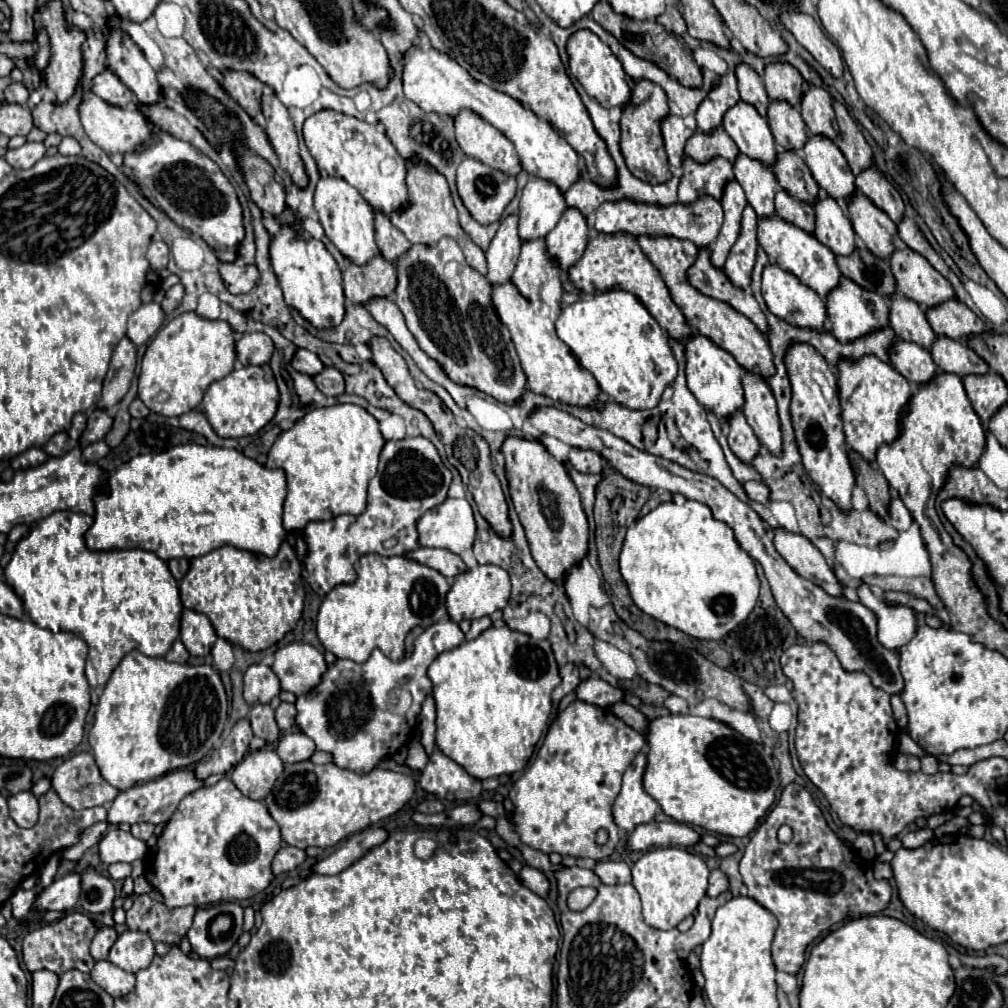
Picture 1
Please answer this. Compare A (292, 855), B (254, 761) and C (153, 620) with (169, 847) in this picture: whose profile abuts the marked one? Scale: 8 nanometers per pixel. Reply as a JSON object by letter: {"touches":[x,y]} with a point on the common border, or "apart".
{"A":{"touches":[271,862]},"B":{"touches":[241,792]},"C":"apart"}

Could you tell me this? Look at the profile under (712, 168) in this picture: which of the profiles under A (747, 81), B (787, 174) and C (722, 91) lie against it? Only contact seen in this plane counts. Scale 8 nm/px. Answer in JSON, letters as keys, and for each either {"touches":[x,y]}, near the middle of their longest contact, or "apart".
{"A":"apart","B":"apart","C":"apart"}

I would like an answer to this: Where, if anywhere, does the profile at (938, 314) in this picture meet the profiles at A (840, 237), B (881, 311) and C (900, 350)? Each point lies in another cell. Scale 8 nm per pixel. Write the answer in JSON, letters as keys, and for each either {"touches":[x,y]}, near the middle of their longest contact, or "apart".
{"A":"apart","B":"apart","C":"apart"}

